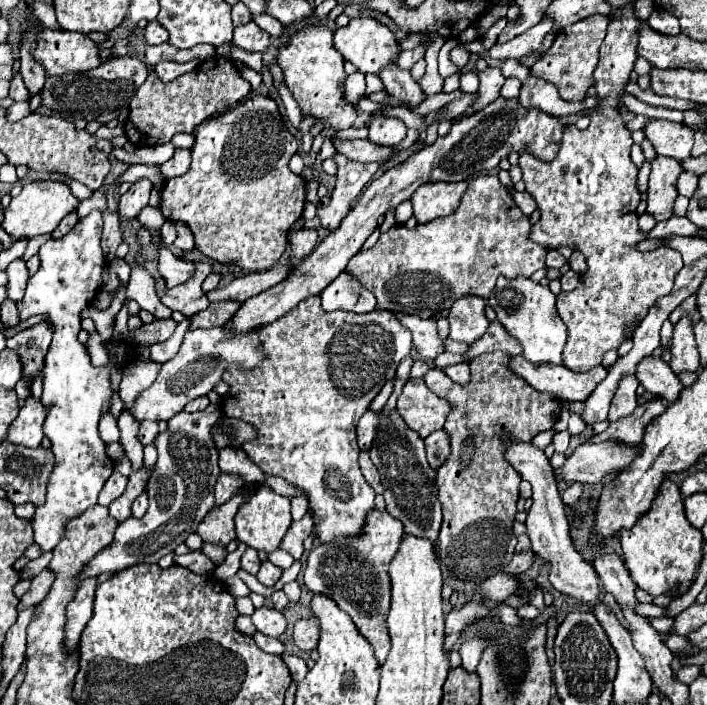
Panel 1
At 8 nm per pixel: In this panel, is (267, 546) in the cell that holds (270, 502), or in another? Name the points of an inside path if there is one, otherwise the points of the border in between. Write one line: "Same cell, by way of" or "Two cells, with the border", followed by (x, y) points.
Same cell, by way of (259, 521)

